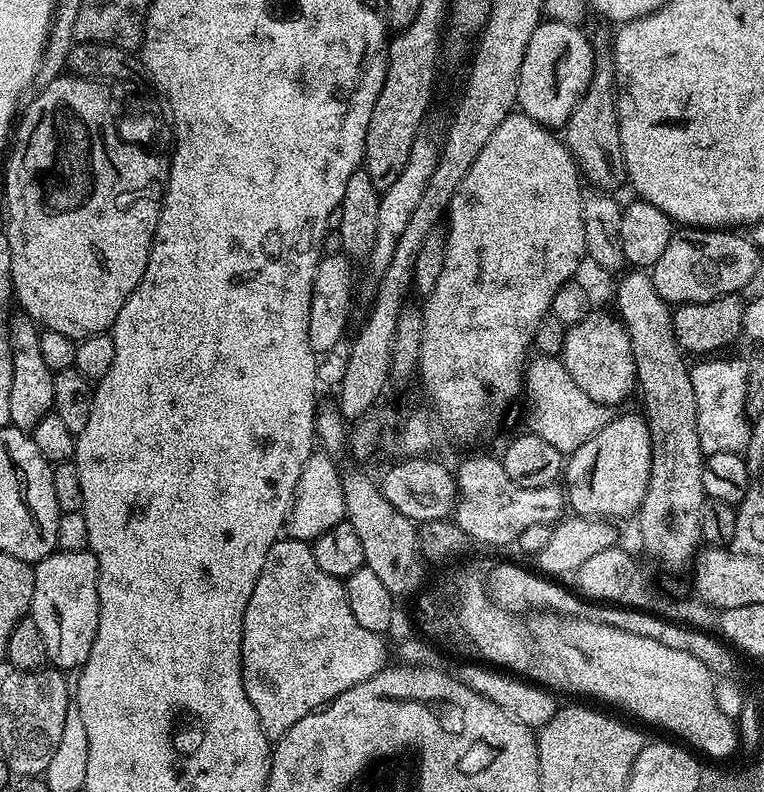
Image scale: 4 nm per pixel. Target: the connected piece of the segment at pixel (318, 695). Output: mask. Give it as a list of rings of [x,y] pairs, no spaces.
[[[276,540],[274,546],[270,546],[270,554],[266,554],[266,566],[262,566],[262,574],[258,574],[258,582],[254,582],[254,590],[246,606],[240,651],[246,698],[250,698],[250,706],[254,706],[264,733],[269,738],[279,738],[290,730],[290,726],[294,726],[294,722],[324,707],[338,698],[338,694],[350,690],[350,686],[358,686],[358,682],[366,682],[366,678],[374,678],[374,674],[386,666],[384,639],[381,633],[364,629],[354,619],[354,614],[350,614],[344,580],[326,574],[326,570],[314,562],[309,541]]]

